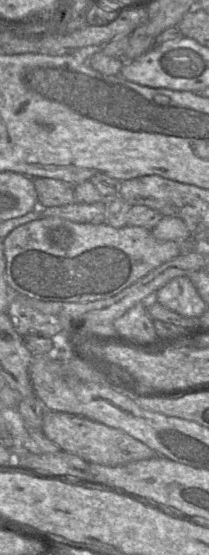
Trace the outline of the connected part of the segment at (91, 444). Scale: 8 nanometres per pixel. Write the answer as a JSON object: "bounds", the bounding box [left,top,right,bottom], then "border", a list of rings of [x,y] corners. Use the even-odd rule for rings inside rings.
{"bounds":[42,410,158,466],"border":[[[46,410],[42,432],[48,439],[56,443],[61,450],[77,455],[89,463],[117,466],[132,461],[150,459],[158,455],[144,443],[119,429],[106,426],[86,417],[64,412]]]}

